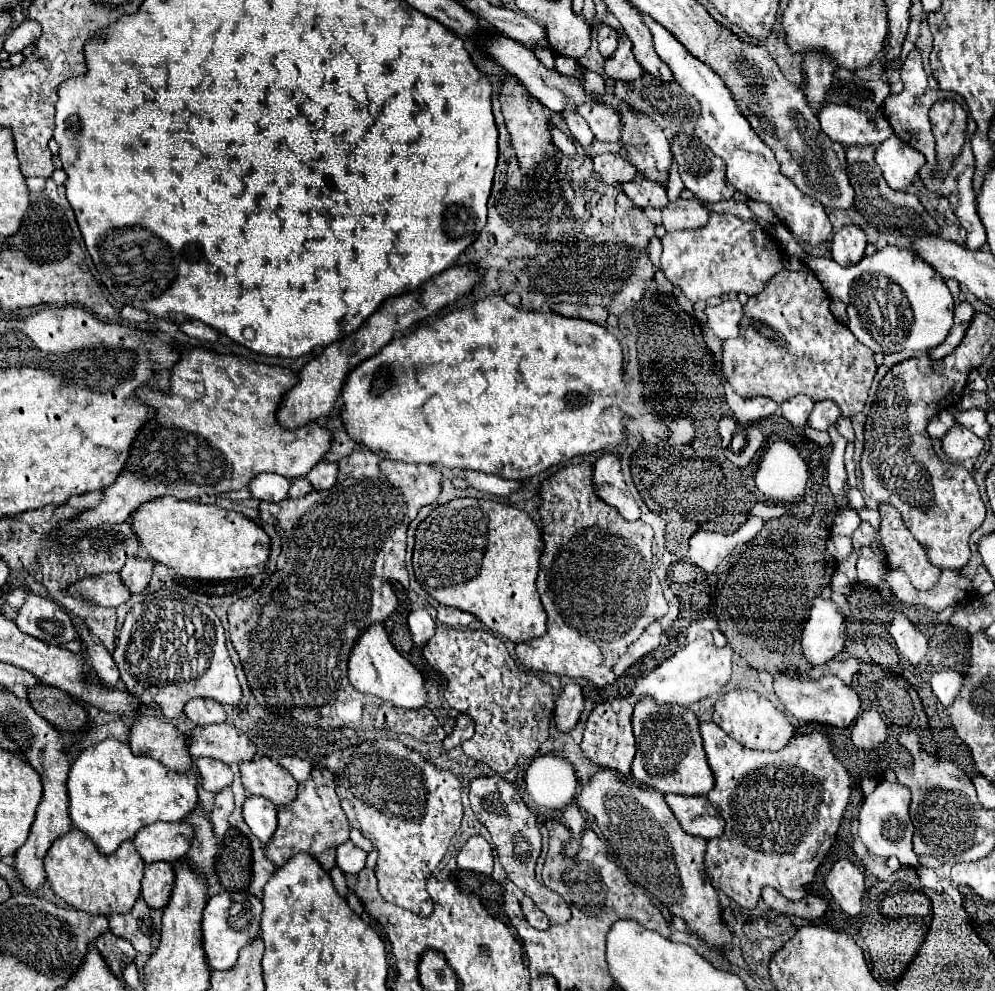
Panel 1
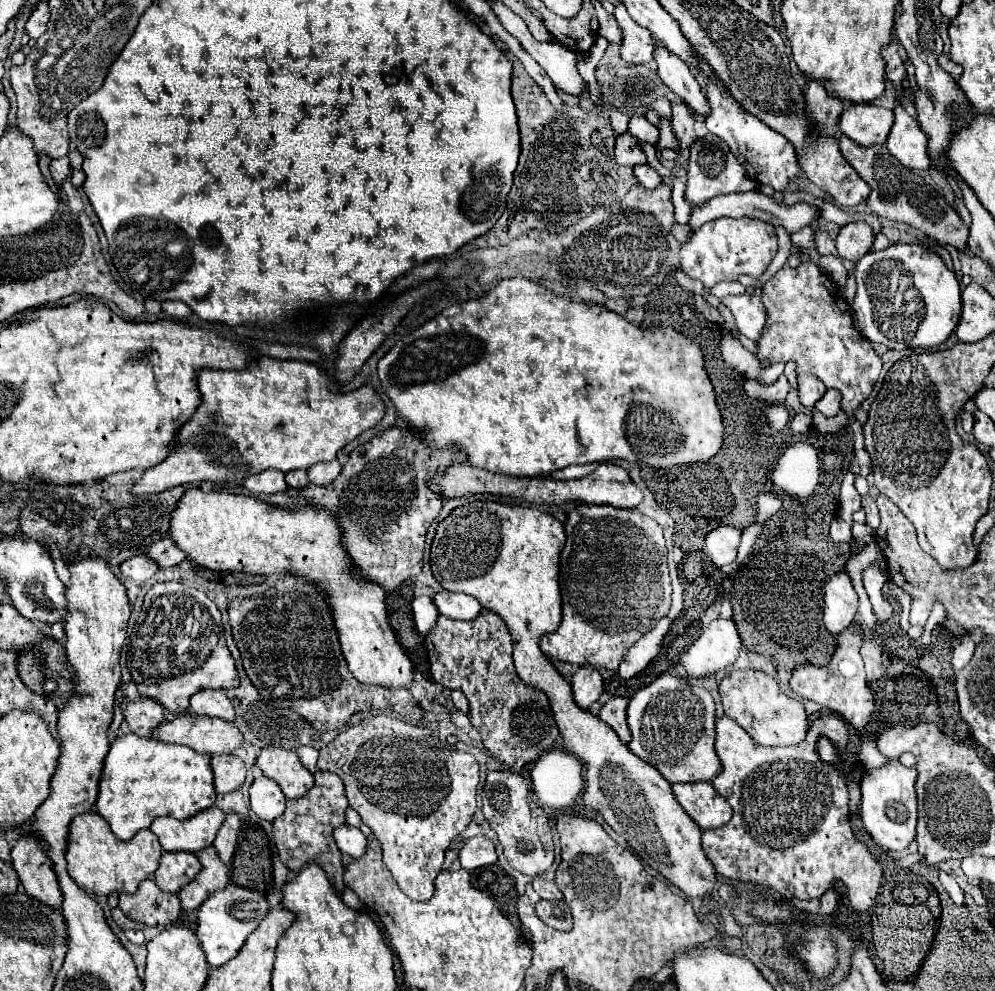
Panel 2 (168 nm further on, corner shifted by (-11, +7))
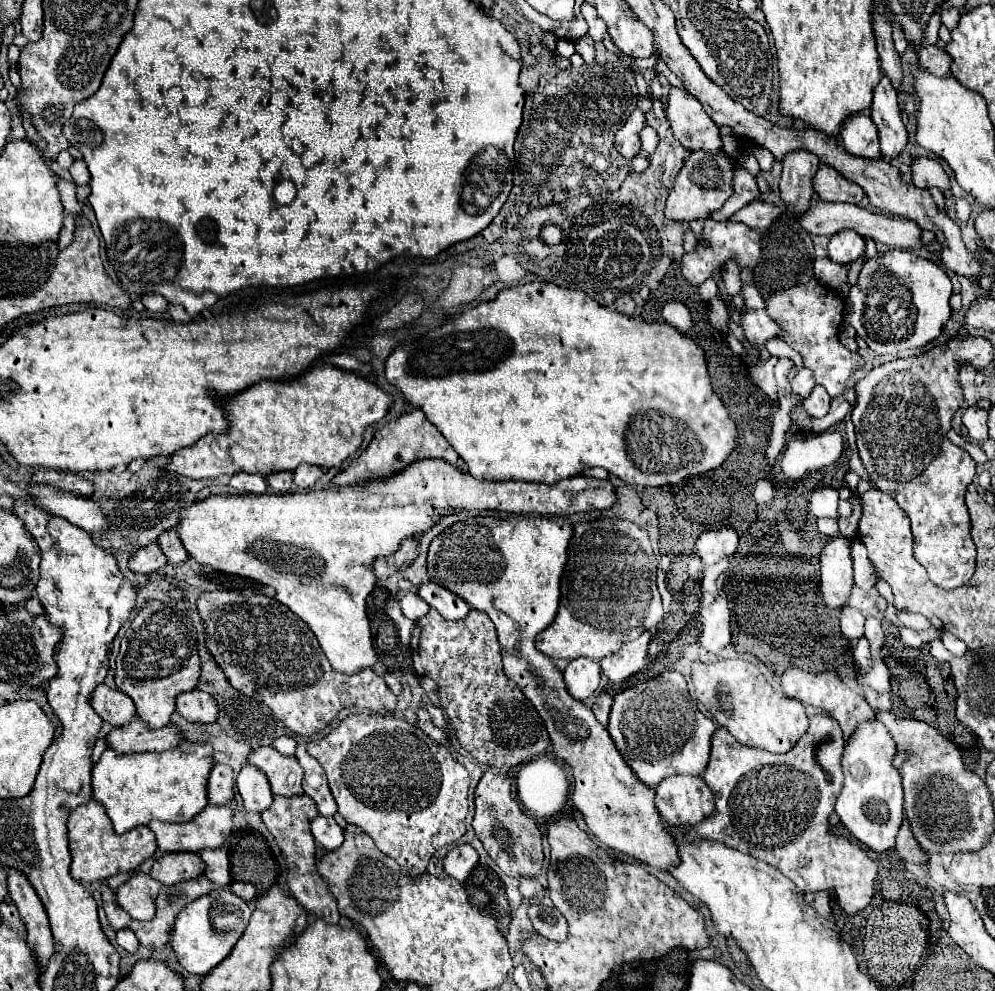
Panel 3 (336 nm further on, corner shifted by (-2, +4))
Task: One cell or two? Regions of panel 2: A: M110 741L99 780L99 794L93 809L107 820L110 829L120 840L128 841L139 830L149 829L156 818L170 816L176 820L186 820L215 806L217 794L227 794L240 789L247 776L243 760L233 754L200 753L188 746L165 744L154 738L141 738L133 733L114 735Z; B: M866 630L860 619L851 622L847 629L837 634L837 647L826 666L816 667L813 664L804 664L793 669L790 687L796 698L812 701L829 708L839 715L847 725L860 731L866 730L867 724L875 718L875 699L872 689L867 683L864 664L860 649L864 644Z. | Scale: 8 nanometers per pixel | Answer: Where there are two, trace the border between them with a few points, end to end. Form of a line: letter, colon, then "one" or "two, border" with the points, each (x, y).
A: two, border (211, 755), (212, 781), (217, 793)
B: one

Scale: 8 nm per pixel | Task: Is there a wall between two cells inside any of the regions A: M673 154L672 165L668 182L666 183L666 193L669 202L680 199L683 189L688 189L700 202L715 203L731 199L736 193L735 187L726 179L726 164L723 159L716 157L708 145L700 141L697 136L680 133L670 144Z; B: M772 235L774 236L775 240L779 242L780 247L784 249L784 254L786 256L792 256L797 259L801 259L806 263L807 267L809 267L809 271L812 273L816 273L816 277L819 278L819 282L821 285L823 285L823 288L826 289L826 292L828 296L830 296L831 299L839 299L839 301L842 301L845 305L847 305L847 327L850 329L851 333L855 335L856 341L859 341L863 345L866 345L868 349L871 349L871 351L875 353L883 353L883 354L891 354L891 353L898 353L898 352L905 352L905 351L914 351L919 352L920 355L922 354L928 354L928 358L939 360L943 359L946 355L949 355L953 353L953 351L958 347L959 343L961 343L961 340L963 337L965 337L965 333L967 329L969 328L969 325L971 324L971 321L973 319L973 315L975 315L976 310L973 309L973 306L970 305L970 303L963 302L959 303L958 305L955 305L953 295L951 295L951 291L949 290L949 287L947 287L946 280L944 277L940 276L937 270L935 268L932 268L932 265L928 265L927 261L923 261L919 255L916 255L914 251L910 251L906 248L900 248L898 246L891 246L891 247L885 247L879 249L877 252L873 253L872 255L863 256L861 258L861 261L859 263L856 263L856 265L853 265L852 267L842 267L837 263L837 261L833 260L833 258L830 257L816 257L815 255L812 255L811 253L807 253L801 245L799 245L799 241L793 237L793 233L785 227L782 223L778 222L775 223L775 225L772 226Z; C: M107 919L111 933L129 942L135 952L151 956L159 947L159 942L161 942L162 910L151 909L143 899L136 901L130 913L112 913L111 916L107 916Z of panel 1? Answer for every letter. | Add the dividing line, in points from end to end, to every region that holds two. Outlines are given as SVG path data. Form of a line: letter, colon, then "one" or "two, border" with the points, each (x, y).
A: two, border (673, 157), (678, 175), (686, 188)
B: two, border (956, 305), (953, 309), (953, 322), (946, 336), (939, 344), (926, 352)
C: one

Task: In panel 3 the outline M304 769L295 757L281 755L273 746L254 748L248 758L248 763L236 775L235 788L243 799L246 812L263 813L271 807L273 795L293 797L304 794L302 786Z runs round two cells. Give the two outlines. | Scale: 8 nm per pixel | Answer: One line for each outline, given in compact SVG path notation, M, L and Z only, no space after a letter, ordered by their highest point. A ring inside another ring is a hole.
M273 746L254 748L248 763L265 773L273 795L293 797L304 794L304 769L295 757L281 755Z
M250 763L244 764L236 775L235 788L243 798L246 812L263 813L273 803L273 793L265 773Z

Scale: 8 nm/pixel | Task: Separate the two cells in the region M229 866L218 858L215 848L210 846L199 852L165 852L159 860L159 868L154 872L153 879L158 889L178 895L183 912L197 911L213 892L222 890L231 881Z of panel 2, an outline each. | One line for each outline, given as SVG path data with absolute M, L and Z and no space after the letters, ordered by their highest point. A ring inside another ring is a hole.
M210 846L195 852L202 870L178 893L183 912L197 911L213 892L222 890L231 881L229 866L218 858L215 848Z
M165 852L159 860L159 868L153 879L158 889L178 895L202 870L199 858L192 852Z

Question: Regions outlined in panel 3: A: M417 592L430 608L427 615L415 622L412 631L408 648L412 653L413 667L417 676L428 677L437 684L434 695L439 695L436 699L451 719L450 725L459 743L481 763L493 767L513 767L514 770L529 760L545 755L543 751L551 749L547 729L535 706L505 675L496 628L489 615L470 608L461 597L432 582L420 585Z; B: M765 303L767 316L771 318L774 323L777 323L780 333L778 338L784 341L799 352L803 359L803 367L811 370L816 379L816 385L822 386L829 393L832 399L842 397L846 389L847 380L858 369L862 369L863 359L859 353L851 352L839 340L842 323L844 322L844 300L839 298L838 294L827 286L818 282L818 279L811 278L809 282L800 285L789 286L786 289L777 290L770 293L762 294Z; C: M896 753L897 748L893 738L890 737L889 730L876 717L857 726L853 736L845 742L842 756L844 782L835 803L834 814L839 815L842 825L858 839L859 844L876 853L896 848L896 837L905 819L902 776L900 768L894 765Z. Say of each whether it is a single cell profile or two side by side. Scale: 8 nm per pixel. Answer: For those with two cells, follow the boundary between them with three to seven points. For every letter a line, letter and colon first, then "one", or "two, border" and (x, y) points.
A: two, border (430, 608), (435, 608), (449, 620), (463, 618), (470, 608)
B: one
C: one

